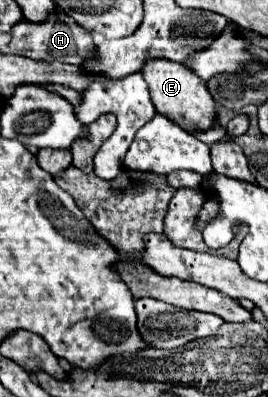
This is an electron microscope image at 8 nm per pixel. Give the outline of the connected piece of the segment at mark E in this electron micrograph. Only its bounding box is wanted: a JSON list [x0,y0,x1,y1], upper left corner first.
[141,61,217,133]

